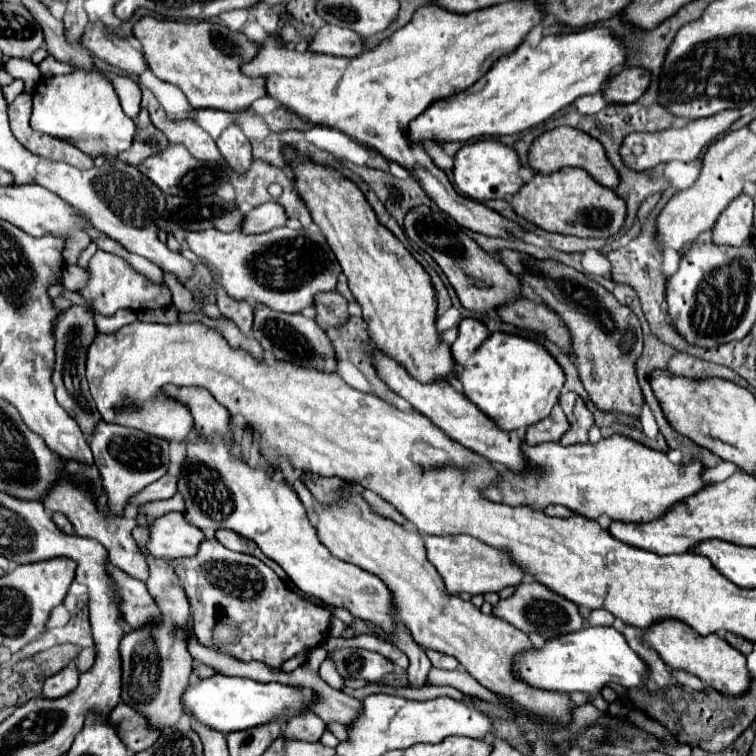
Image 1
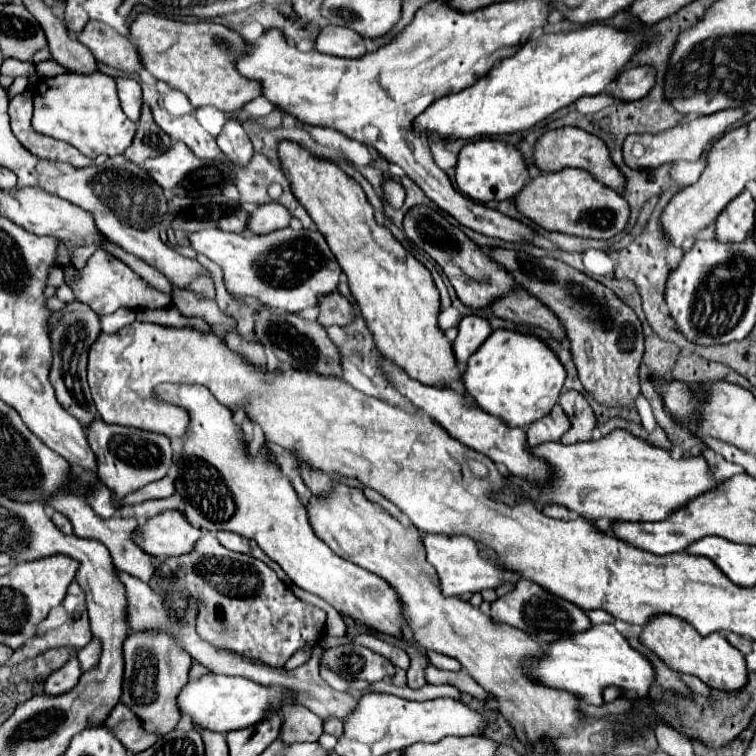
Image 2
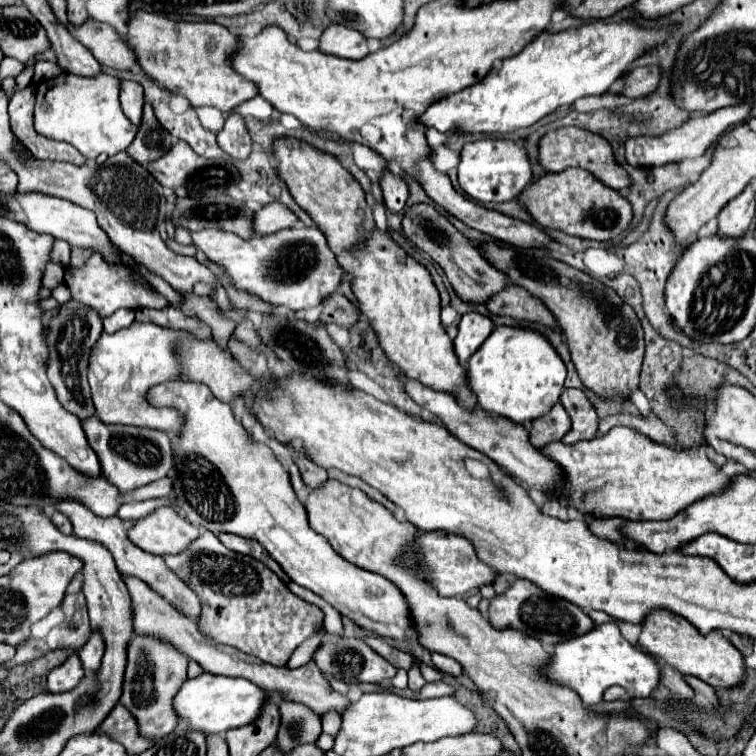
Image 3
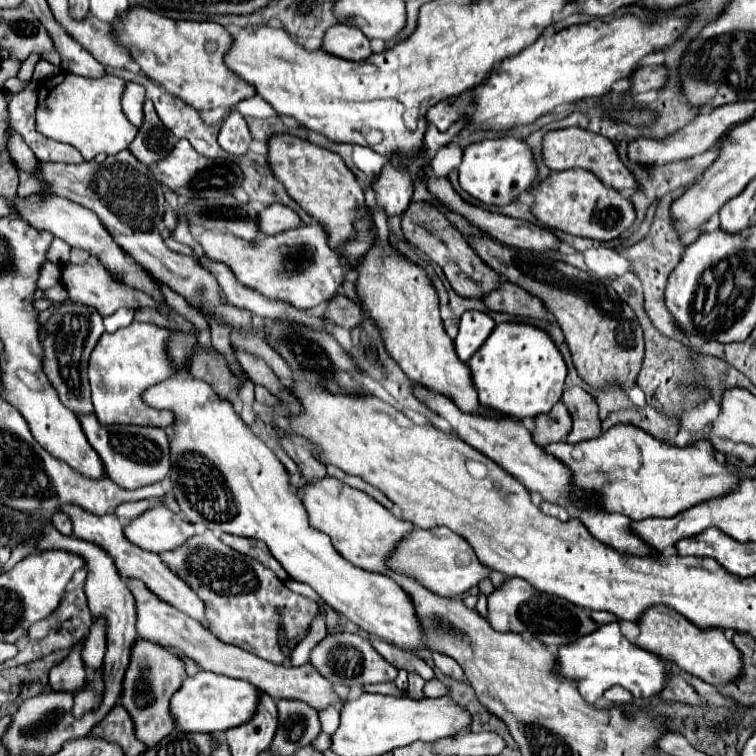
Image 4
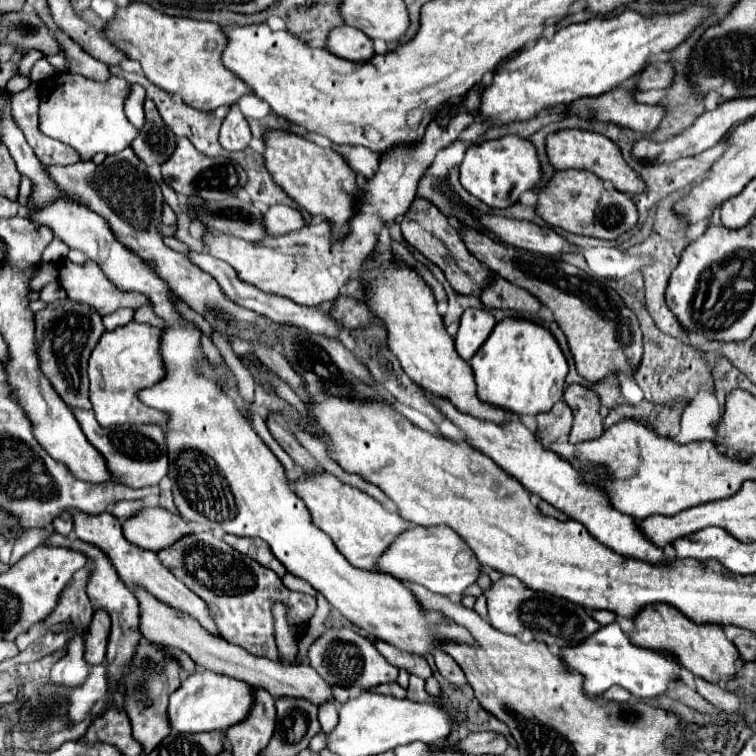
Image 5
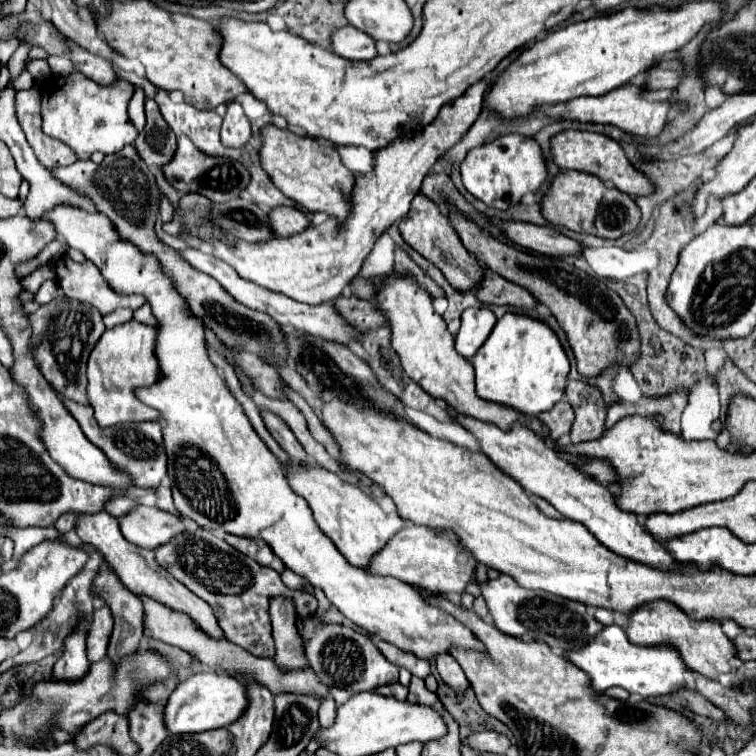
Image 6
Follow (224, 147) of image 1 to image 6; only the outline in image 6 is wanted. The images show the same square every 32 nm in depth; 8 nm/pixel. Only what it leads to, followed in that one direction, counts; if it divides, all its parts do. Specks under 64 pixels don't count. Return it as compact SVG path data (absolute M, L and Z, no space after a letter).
M238 102L228 104L228 112L224 116L220 134L222 144L228 148L242 148L250 140L250 136L250 122L242 112L242 106Z

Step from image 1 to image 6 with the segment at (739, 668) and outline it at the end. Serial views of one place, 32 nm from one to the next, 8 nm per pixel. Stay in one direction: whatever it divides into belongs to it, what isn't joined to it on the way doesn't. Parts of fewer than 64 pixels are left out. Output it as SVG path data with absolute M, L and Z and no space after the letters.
M666 600L650 602L650 604L636 608L636 612L628 616L628 620L630 620L630 626L626 634L632 644L638 644L638 646L672 644L680 652L680 658L686 662L686 666L692 672L698 672L710 680L716 680L720 674L726 674L732 670L730 660L736 656L736 648L728 640L728 636L722 632L722 626L714 620L696 622L688 618L680 608L676 608L674 604Z

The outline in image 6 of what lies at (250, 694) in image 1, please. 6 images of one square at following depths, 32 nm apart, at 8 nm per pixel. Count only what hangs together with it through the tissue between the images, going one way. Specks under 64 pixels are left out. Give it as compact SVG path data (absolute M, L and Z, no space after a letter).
M206 670L192 674L188 680L180 682L178 688L172 692L166 704L166 726L170 734L194 734L194 732L226 728L244 714L244 708L248 708L246 684L232 676Z

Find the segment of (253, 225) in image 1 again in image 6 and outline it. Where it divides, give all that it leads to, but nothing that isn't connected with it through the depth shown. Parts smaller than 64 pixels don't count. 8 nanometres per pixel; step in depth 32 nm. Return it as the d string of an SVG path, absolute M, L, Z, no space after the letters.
M272 208L268 212L268 224L272 224L274 236L290 236L306 230L310 226L308 218L298 208Z

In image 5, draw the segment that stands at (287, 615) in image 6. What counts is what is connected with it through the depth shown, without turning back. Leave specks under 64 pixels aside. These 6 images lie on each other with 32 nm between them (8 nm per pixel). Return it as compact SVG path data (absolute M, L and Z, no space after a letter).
M276 604L272 608L272 612L274 612L274 618L276 618L276 644L278 644L282 662L296 664L294 660L296 660L296 650L298 650L298 638L292 636L292 630L286 622L286 606Z

